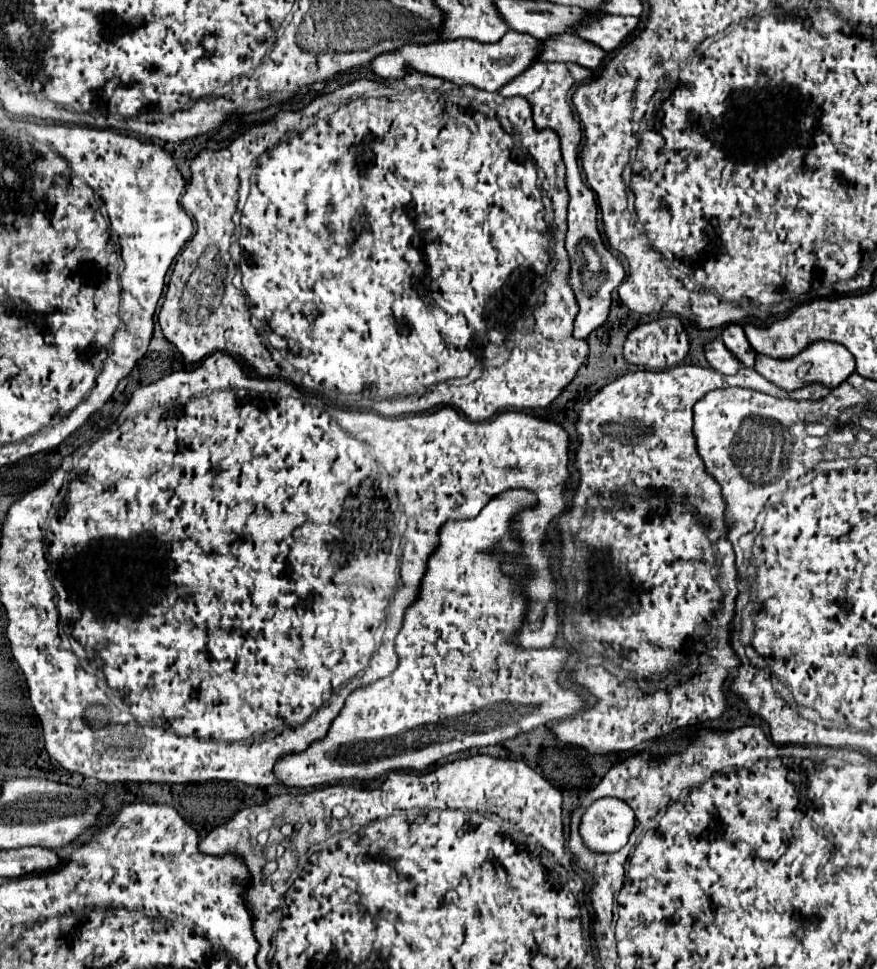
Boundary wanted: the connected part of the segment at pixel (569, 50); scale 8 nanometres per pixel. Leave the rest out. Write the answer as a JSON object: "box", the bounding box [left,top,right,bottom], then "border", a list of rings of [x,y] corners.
{"box":[539,35,607,71],"border":[[[561,35],[557,39],[547,39],[543,41],[543,49],[539,53],[539,61],[577,63],[593,71],[603,63],[605,57],[607,51],[585,39],[579,39],[577,35]]]}

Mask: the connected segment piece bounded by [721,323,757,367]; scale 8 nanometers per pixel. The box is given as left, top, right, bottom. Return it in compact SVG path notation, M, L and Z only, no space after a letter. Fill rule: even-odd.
M727 325L723 329L723 343L727 345L727 349L745 365L745 367L751 367L755 363L755 351L753 347L749 345L745 333L743 333L743 327L741 325Z

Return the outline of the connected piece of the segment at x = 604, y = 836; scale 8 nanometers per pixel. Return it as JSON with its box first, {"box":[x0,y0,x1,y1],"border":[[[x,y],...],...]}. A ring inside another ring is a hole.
{"box":[581,797,635,851],"border":[[[605,797],[595,801],[583,815],[581,835],[591,851],[619,851],[635,827],[635,815],[625,801]]]}

